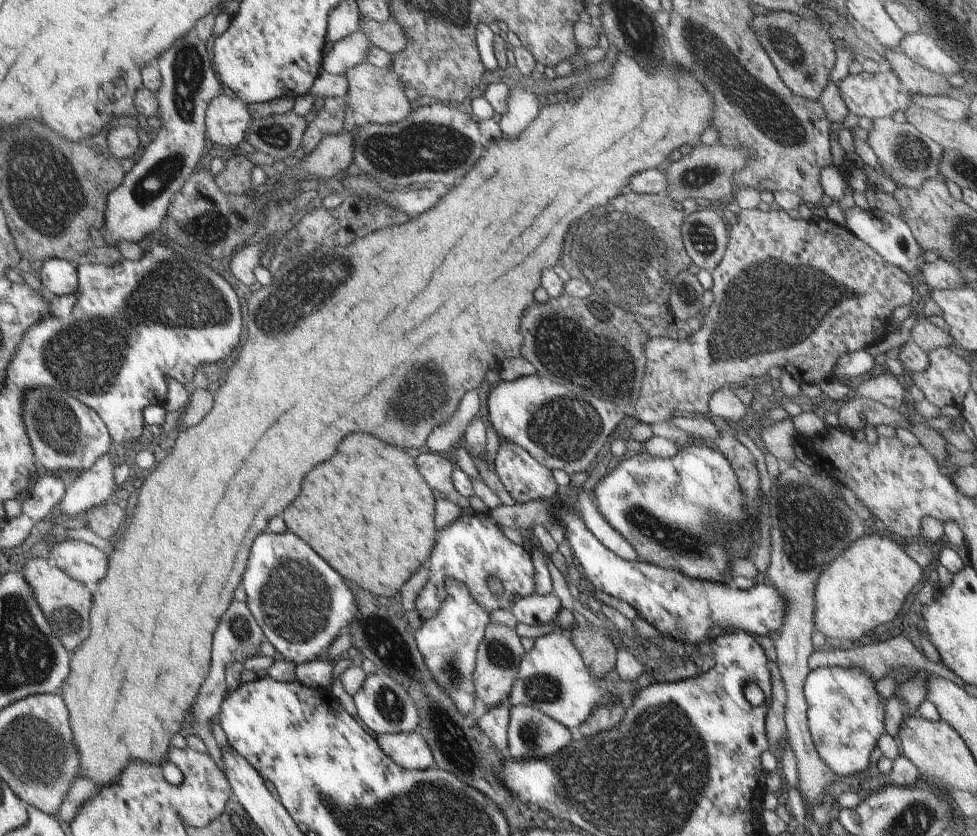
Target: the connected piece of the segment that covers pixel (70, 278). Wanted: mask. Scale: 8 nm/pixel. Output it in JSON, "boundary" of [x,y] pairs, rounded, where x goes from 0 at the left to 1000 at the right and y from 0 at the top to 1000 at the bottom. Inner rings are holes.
{"boundary":[[[52,309],[44,317],[42,335],[46,343],[59,354],[75,353],[82,344],[81,316],[70,310]]]}

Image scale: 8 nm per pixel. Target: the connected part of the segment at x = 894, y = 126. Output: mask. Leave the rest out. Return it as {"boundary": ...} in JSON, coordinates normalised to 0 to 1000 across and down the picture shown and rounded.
{"boundary":[[[913,139],[896,141],[894,154],[888,159],[887,171],[899,188],[900,195],[908,213],[927,225],[940,227],[948,214],[961,211],[961,195],[965,177],[944,160],[931,146],[916,146]]]}

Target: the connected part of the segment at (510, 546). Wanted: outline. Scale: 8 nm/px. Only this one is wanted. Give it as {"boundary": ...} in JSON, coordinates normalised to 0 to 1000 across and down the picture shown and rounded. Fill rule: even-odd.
{"boundary":[[[486,612],[481,617],[473,615],[463,627],[452,632],[439,677],[438,696],[434,699],[432,708],[428,711],[428,715],[424,720],[426,730],[434,743],[440,742],[448,732],[450,722],[454,720],[454,715],[456,715],[455,696],[459,691],[474,696],[475,701],[482,707],[483,715],[499,732],[510,727],[524,730],[524,725],[532,715],[549,712],[545,659],[520,646],[516,641],[516,632],[506,627],[501,614]],[[499,691],[510,691],[514,696],[516,708],[508,713],[508,709],[502,706]]]}

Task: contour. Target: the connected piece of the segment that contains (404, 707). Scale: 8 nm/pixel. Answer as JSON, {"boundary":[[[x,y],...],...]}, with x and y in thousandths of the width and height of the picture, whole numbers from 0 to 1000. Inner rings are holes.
{"boundary":[[[391,804],[375,807],[371,825],[364,828],[363,837],[368,861],[383,878],[424,877],[430,867],[430,855],[422,833],[403,811]]]}

